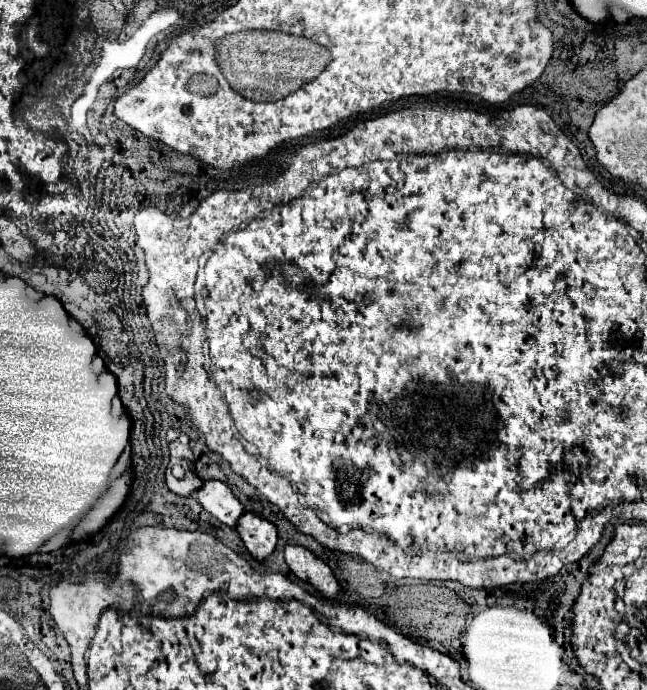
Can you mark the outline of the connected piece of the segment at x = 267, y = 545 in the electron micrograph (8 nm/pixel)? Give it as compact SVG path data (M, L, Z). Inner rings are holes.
M245 512L245 516L237 520L235 530L255 560L263 560L275 550L277 528L271 522L267 522L265 518Z

